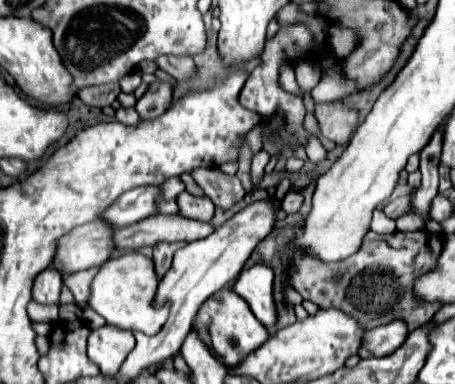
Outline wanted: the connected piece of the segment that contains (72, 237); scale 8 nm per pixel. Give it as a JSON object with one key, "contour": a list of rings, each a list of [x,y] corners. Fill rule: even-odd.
{"contour":[[[101,219],[77,227],[59,239],[57,255],[51,267],[61,273],[75,273],[103,265],[115,251],[115,247],[111,247],[111,231],[115,229],[101,223]]]}

